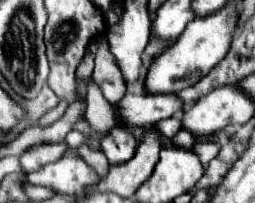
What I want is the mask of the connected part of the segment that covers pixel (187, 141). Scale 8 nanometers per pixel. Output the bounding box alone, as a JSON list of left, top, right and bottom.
[171,130,199,150]

